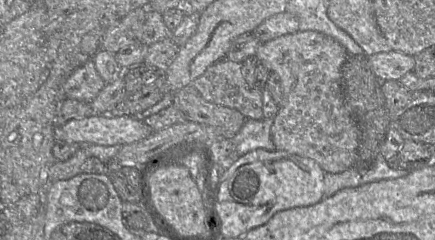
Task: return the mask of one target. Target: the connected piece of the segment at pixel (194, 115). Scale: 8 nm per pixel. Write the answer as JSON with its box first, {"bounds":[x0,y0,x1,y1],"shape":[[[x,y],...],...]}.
{"bounds":[173,84,247,139],"shape":[[[190,84],[173,92],[173,104],[187,121],[216,128],[222,137],[232,139],[247,118],[238,110],[205,100]]]}

